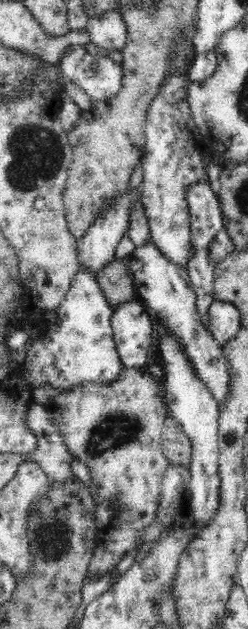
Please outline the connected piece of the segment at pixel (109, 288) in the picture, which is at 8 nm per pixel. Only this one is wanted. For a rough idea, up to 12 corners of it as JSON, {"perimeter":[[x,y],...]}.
{"perimeter":[[114,258],[97,280],[114,309],[134,300],[136,289],[124,261]]}

